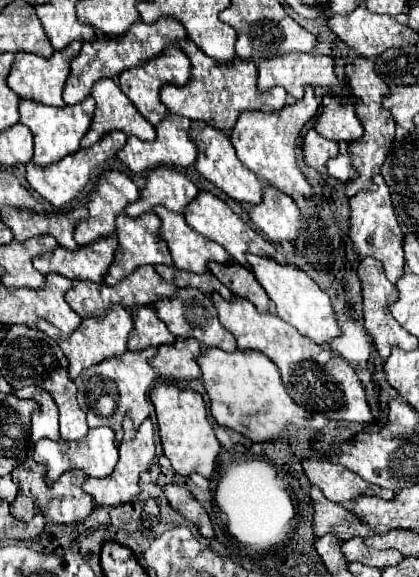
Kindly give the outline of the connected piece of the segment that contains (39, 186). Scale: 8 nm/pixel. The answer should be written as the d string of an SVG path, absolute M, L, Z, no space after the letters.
M122 132L116 134L108 134L106 138L102 138L102 142L98 142L98 146L90 148L90 150L78 150L78 154L72 154L70 158L62 158L62 162L56 162L54 166L34 166L34 162L26 164L26 180L28 184L44 198L48 200L52 206L56 206L58 210L66 208L70 202L78 200L82 194L86 194L88 184L92 182L92 178L96 176L98 168L108 162L110 158L116 156L116 152L126 144L128 136Z

